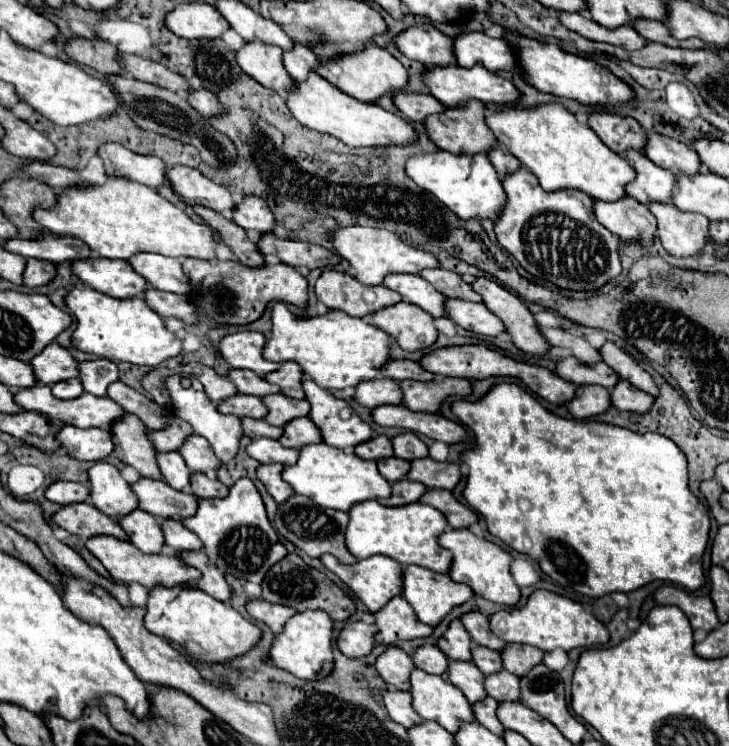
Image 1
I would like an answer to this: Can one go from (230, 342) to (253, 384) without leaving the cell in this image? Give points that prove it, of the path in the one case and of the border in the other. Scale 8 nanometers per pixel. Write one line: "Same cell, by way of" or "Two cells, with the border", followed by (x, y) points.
Two cells, with the border (232, 368), (248, 369), (253, 371), (253, 373), (259, 375), (259, 377), (265, 378)

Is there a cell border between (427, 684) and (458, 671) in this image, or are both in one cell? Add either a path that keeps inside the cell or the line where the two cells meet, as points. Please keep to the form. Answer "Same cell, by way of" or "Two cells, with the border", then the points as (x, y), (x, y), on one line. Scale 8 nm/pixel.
Two cells, with the border (445, 677), (448, 682), (458, 687), (462, 694), (465, 694), (465, 697), (472, 706)

